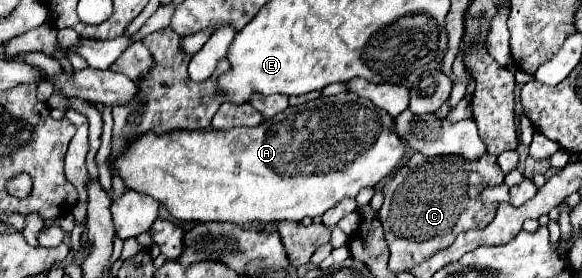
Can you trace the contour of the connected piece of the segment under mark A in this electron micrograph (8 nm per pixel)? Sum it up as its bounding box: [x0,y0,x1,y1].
[111,93,405,239]

